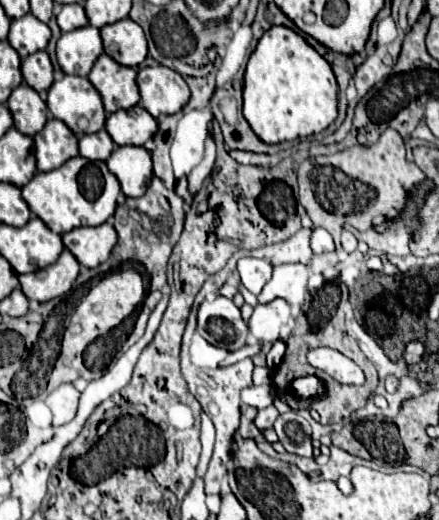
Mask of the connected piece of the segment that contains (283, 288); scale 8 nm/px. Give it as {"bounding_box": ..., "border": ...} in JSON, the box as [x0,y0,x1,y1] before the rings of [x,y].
{"bounding_box":[257,264,307,306],"border":[[[287,264],[273,270],[271,280],[263,286],[257,296],[259,304],[269,304],[275,298],[283,298],[289,306],[301,306],[307,294],[307,266]]]}

